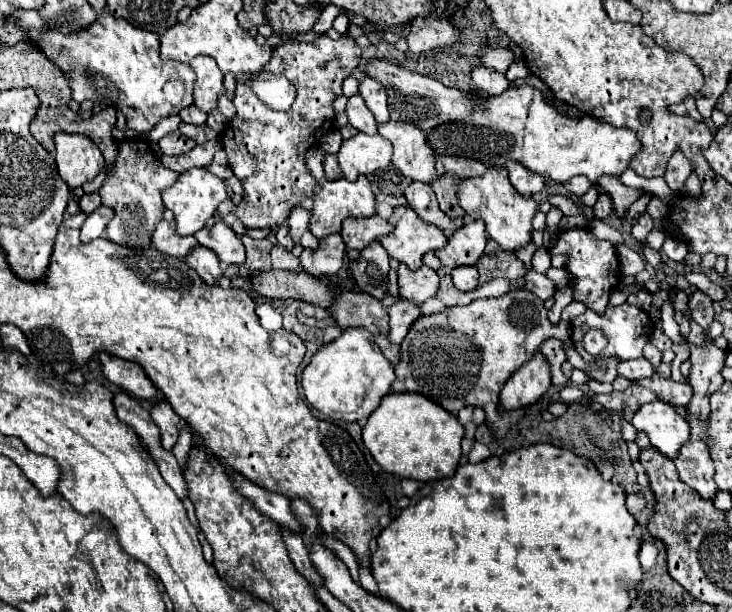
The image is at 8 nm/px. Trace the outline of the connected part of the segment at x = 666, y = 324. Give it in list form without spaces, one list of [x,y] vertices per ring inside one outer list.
[[[668,296],[666,302],[662,304],[662,328],[664,328],[664,334],[674,342],[674,344],[682,344],[686,342],[682,336],[680,336],[680,330],[678,330],[678,324],[674,320],[674,306],[672,306],[672,298]]]

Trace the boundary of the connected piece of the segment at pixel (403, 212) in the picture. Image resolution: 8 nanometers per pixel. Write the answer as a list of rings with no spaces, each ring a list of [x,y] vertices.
[[[410,206],[394,208],[388,222],[394,230],[388,236],[382,236],[380,244],[386,248],[390,258],[396,258],[410,270],[418,270],[422,266],[422,256],[426,250],[442,248],[448,242],[440,228],[420,220]]]

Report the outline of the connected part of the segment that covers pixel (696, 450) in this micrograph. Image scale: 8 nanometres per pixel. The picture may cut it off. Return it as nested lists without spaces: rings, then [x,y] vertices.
[[[692,440],[682,444],[678,458],[674,458],[676,470],[690,488],[694,488],[702,498],[710,500],[714,498],[716,492],[716,482],[714,482],[714,464],[710,458],[708,448],[700,440]]]

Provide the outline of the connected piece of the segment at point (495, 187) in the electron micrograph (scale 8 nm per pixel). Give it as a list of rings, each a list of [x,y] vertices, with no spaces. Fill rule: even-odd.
[[[488,168],[488,172],[480,178],[468,178],[460,180],[458,184],[458,200],[464,212],[474,220],[486,222],[488,236],[504,250],[504,252],[516,252],[518,248],[532,242],[532,218],[538,210],[536,202],[532,198],[524,198],[510,186],[510,180],[506,176],[504,168]]]

